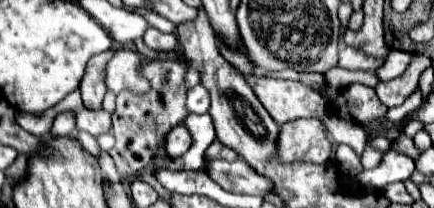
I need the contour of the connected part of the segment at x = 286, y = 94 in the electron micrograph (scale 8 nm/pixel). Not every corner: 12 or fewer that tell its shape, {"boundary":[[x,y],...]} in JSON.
{"boundary":[[220,45],[278,125],[322,117],[324,97],[300,81],[254,77],[246,55]]}

